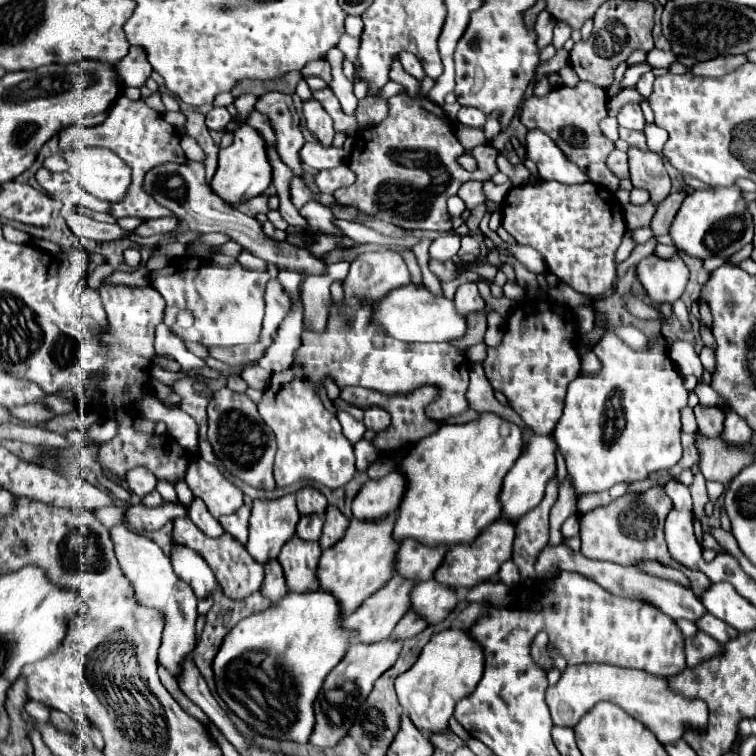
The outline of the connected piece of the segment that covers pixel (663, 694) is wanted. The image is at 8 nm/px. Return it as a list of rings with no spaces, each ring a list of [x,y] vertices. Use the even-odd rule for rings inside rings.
[[[578,664],[566,666],[558,684],[548,686],[546,702],[552,712],[554,726],[568,726],[574,728],[578,720],[594,708],[598,702],[612,702],[620,706],[626,714],[642,722],[652,734],[662,742],[674,742],[682,738],[686,724],[692,728],[706,726],[706,704],[700,700],[686,700],[682,694],[676,694],[668,688],[666,678],[652,678],[652,674],[644,674],[642,670],[630,670],[610,664]]]

